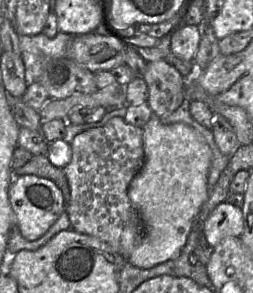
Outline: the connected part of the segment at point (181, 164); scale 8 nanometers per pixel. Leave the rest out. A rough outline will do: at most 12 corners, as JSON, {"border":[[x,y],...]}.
{"border":[[155,114],[128,197],[143,235],[126,260],[180,255],[209,197],[212,151]]}

